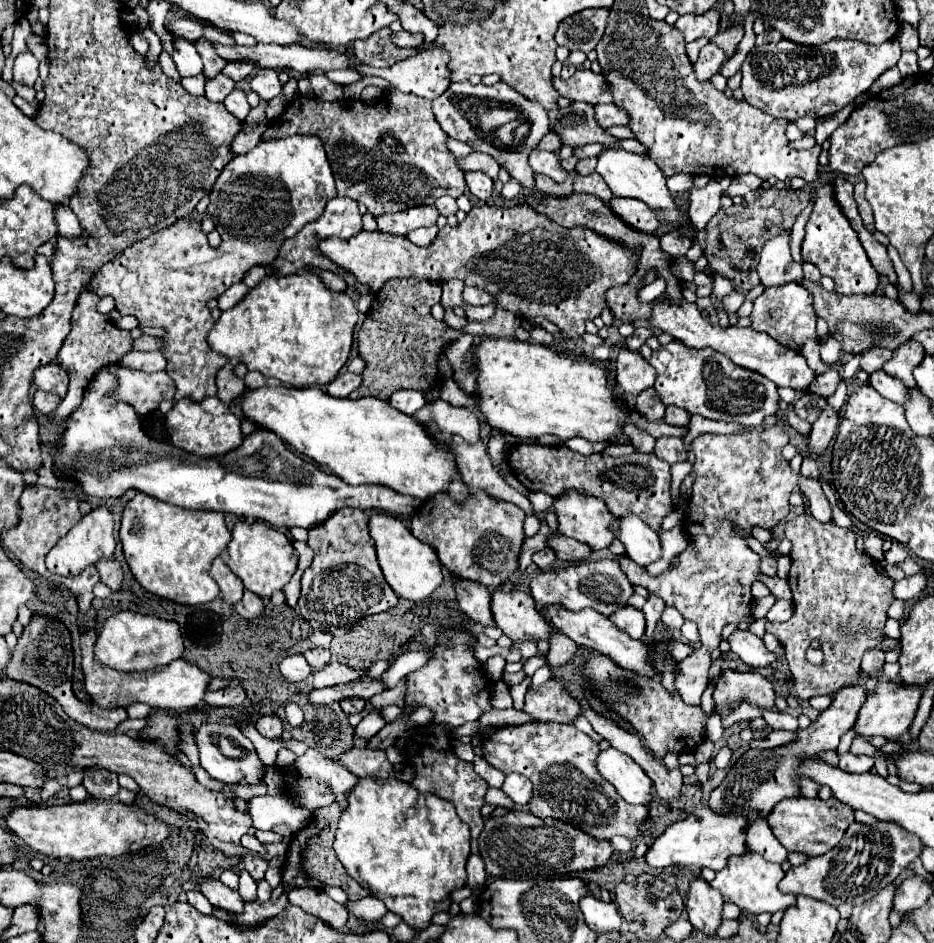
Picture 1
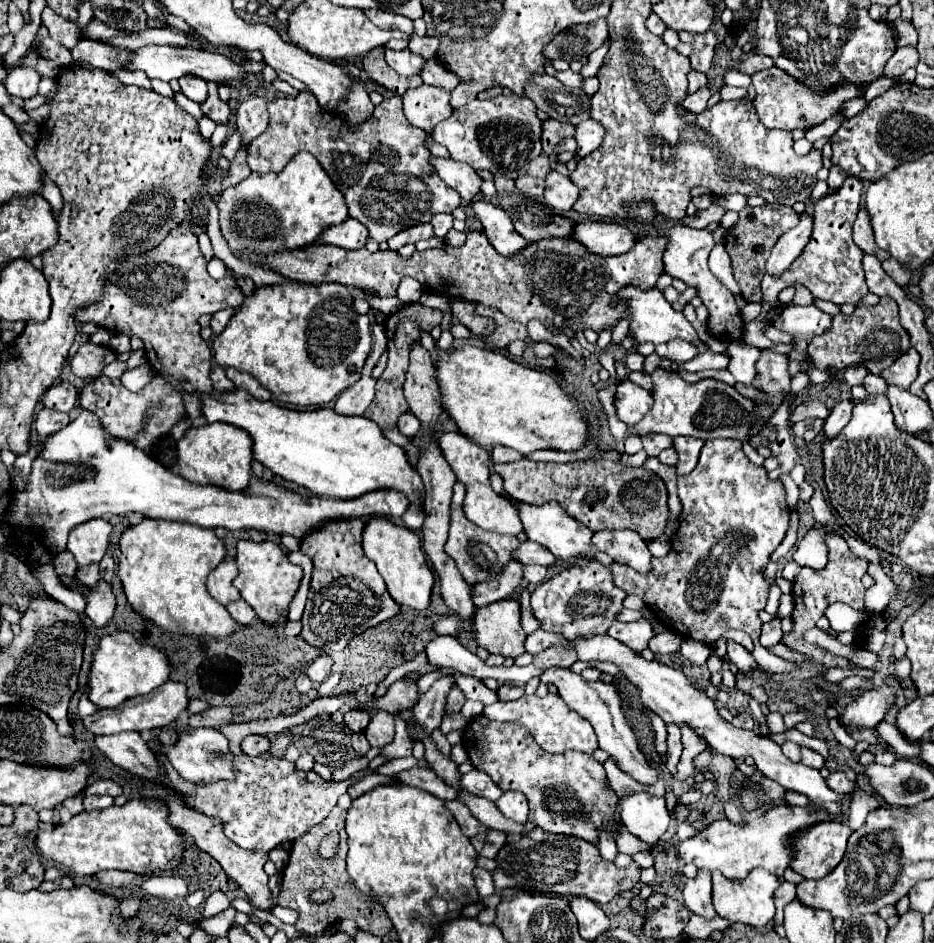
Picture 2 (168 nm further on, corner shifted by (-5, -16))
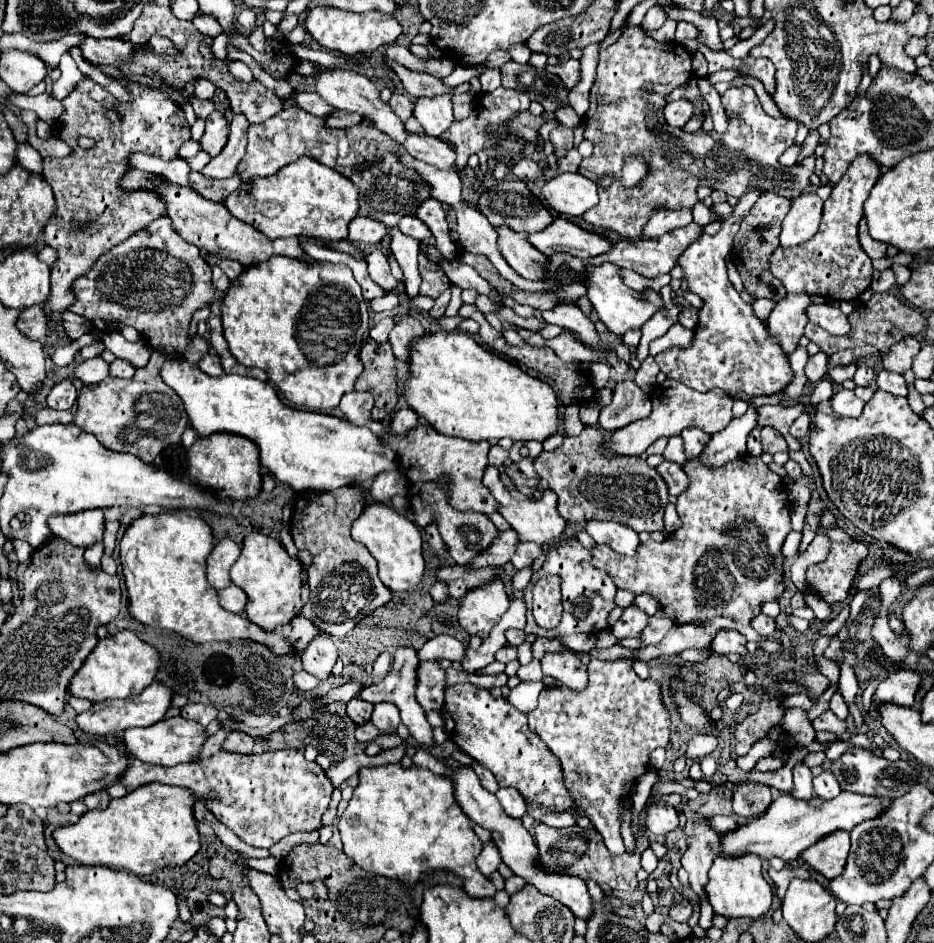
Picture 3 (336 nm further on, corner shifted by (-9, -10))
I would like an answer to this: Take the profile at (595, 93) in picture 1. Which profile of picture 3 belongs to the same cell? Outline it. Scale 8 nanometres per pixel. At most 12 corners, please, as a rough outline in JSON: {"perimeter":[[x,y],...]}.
{"perimeter":[[511,60],[501,86],[523,90],[545,112],[567,106],[559,76]]}

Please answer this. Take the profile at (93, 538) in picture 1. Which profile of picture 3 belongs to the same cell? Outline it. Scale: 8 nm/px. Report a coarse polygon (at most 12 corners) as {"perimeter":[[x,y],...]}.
{"perimeter":[[103,510],[57,514],[55,536],[89,548],[103,540]]}

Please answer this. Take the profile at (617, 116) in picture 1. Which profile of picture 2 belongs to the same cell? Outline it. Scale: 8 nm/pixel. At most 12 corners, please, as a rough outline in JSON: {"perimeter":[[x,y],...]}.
{"perimeter":[[589,118],[577,124],[577,154],[601,146],[603,124]]}

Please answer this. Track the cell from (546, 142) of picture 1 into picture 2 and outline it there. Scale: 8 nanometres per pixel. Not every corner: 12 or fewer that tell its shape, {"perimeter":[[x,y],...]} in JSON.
{"perimeter":[[547,156],[531,160],[527,174],[543,176],[553,170]]}

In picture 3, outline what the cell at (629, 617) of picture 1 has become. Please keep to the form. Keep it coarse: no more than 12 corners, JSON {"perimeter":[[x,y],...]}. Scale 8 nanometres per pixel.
{"perimeter":[[629,606],[615,622],[615,638],[639,638],[649,616]]}

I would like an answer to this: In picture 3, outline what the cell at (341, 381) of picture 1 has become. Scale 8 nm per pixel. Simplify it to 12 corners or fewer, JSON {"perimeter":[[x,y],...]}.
{"perimeter":[[353,390],[341,398],[347,422],[369,426],[373,398]]}

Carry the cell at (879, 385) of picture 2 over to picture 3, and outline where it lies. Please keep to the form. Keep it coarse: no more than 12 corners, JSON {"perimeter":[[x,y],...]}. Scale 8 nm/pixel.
{"perimeter":[[857,360],[855,386],[869,386],[875,370],[865,360]]}

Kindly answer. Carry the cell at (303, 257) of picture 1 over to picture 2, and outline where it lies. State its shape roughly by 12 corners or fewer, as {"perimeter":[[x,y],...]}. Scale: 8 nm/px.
{"perimeter":[[347,218],[325,228],[315,244],[357,250],[369,232],[359,220]]}

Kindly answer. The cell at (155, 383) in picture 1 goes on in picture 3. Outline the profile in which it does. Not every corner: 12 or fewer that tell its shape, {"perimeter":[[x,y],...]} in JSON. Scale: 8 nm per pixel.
{"perimeter":[[155,350],[77,396],[73,424],[155,464],[189,424]]}

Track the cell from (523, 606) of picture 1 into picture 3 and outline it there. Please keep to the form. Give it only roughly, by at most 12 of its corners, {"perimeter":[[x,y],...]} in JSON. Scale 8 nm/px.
{"perimeter":[[501,580],[469,590],[459,624],[487,638],[509,598]]}

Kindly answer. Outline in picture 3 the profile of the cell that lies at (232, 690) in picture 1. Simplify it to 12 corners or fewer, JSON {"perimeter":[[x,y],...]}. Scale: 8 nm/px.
{"perimeter":[[191,704],[181,708],[183,718],[207,726],[217,718],[215,706]]}

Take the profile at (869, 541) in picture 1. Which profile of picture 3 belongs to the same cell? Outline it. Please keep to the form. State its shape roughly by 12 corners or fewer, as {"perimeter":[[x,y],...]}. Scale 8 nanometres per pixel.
{"perimeter":[[759,406],[757,426],[771,426],[791,451],[801,450],[789,426],[803,406]]}

